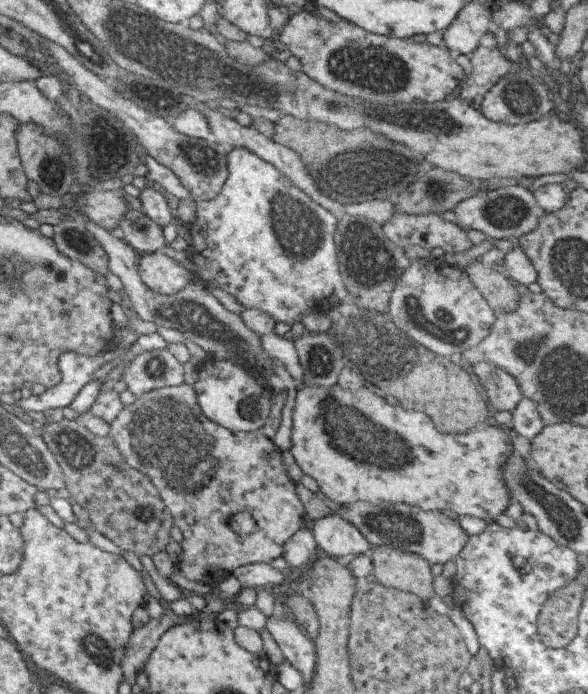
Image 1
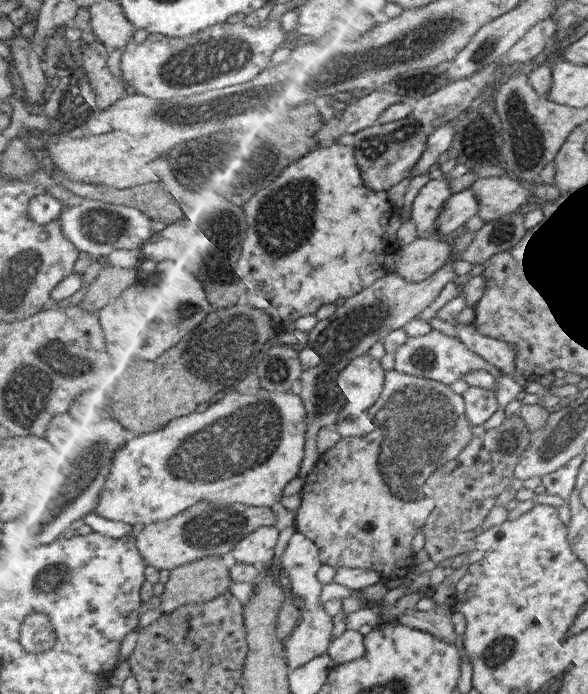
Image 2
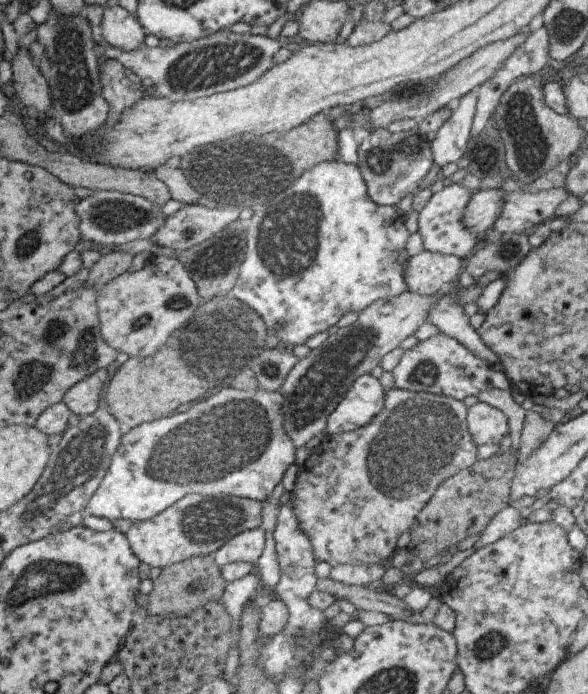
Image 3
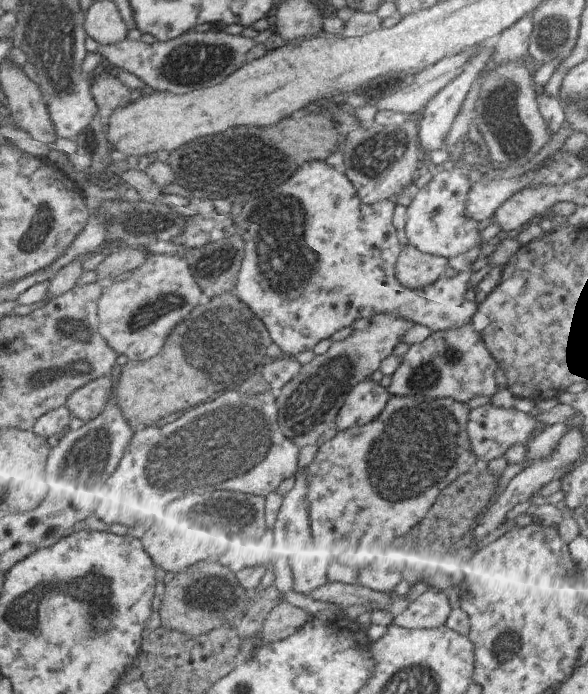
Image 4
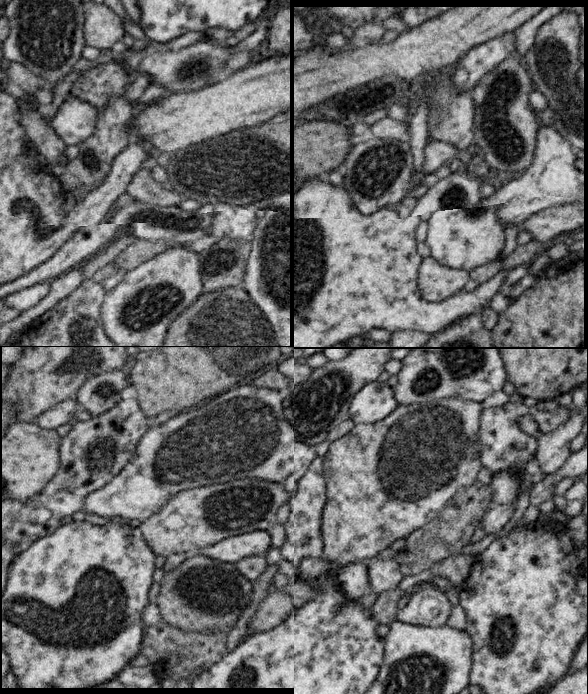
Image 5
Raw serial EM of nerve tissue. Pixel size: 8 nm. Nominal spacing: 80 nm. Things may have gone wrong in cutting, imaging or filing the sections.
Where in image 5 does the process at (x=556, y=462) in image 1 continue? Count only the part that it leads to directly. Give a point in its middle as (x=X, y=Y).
(x=23, y=462)

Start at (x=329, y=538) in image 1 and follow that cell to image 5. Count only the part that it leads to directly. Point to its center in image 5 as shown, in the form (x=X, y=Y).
(x=234, y=550)

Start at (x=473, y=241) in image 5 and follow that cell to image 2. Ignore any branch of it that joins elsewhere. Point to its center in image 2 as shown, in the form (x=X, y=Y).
(x=430, y=201)

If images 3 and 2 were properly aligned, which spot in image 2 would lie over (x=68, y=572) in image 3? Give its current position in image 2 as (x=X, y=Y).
(x=78, y=576)

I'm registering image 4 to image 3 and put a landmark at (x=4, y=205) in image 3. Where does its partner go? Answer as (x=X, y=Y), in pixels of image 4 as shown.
(x=5, y=207)

